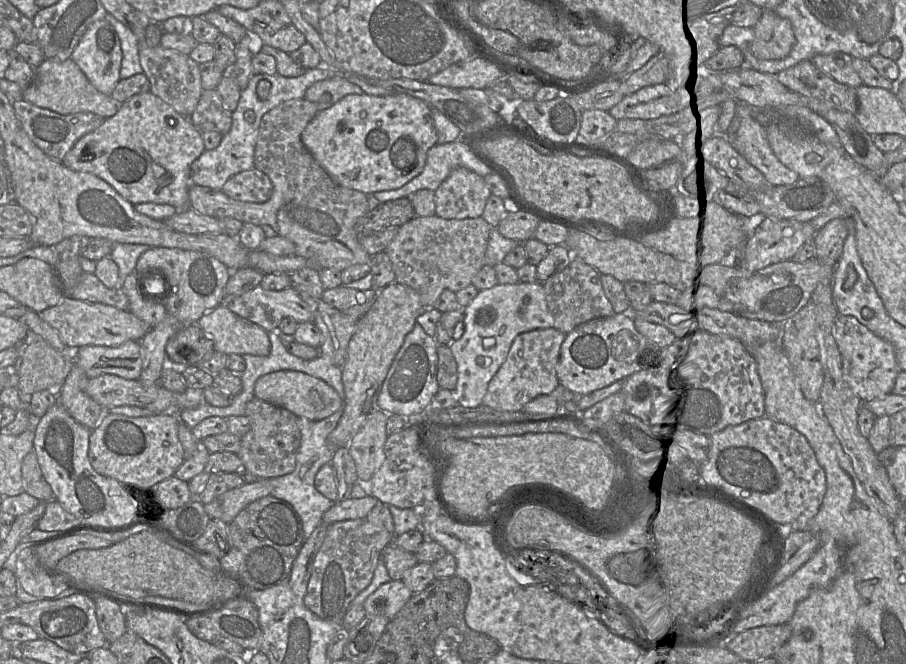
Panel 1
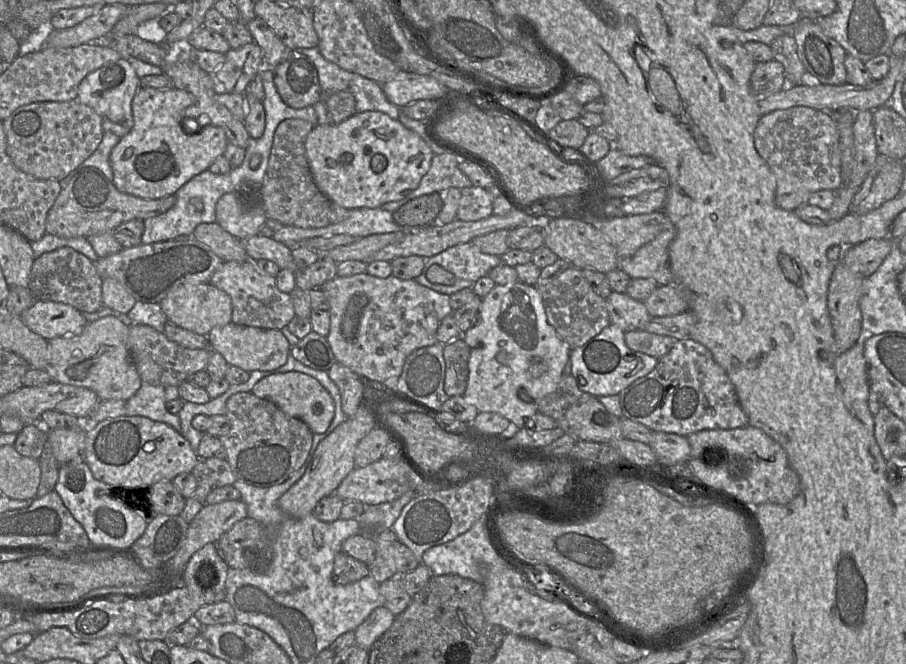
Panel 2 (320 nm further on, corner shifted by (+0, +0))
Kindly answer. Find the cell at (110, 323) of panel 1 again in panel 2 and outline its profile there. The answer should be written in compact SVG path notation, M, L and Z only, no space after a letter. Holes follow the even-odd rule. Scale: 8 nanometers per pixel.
M36 300L19 317L32 332L46 340L78 335L87 324L82 312L68 304L54 301Z

